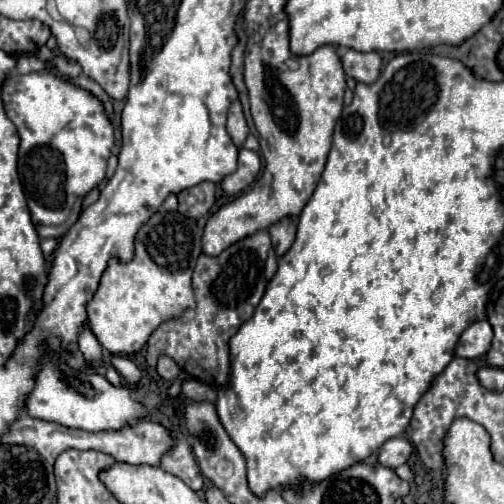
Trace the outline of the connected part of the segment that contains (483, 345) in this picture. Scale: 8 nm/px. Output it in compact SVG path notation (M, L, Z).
M487 320L475 322L461 334L455 354L461 358L471 358L471 360L479 358L489 350L491 340L493 340L493 330L491 330L489 322Z

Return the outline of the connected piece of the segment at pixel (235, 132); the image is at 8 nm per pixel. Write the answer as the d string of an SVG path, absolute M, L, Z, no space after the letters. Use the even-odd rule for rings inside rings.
M235 100L235 102L231 104L231 108L229 108L227 132L229 132L229 136L231 136L231 140L233 140L233 144L235 144L237 148L243 146L243 142L245 142L245 138L247 138L247 134L249 134L249 126L247 126L247 122L245 122L245 116L243 116L241 102L239 102L239 100Z

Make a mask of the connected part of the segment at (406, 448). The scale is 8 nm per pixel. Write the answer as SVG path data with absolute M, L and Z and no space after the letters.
M397 436L397 438L387 440L381 446L381 450L379 450L379 462L383 466L387 466L387 468L399 468L399 466L403 466L409 460L411 452L413 452L411 442L407 438L403 438L403 436Z

